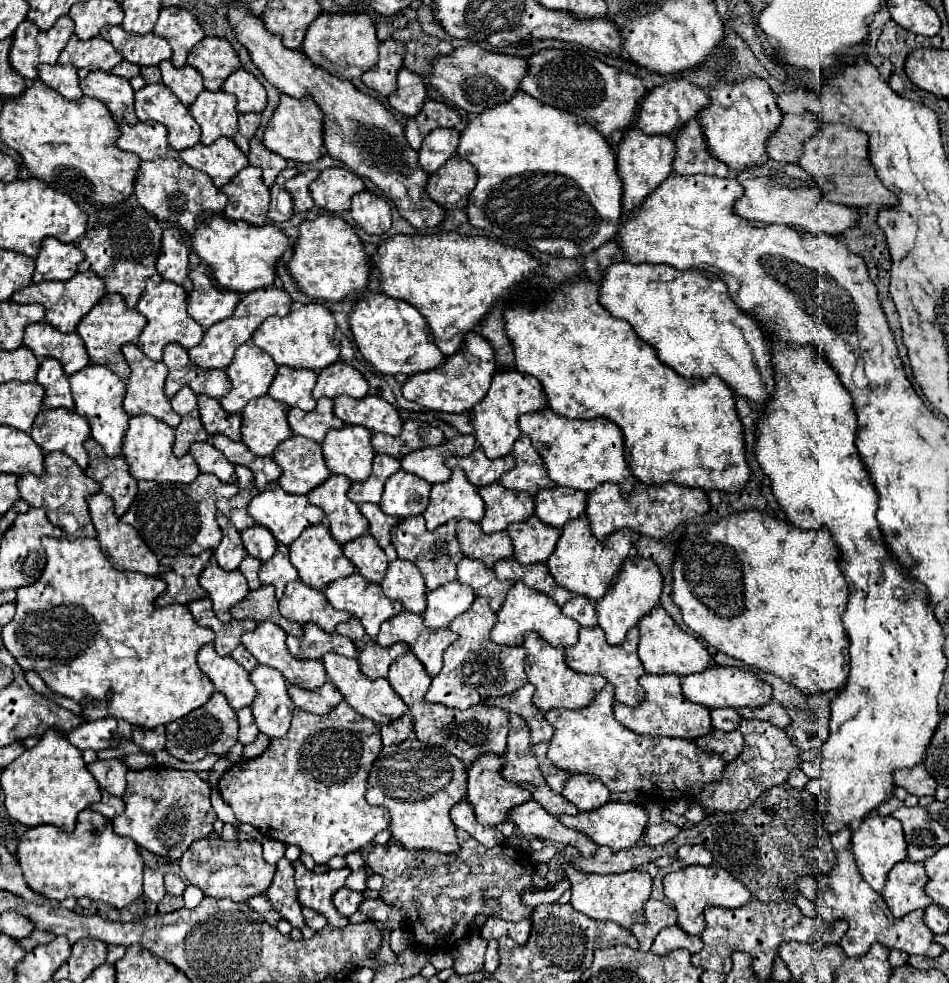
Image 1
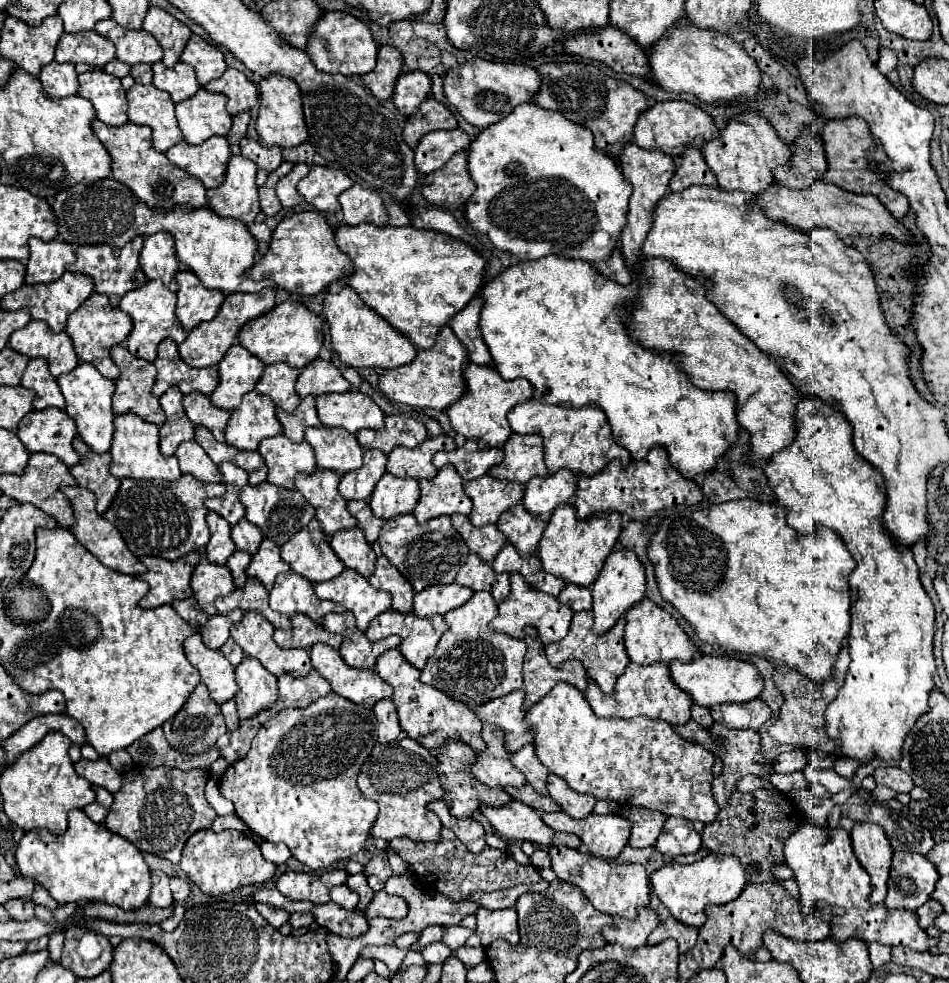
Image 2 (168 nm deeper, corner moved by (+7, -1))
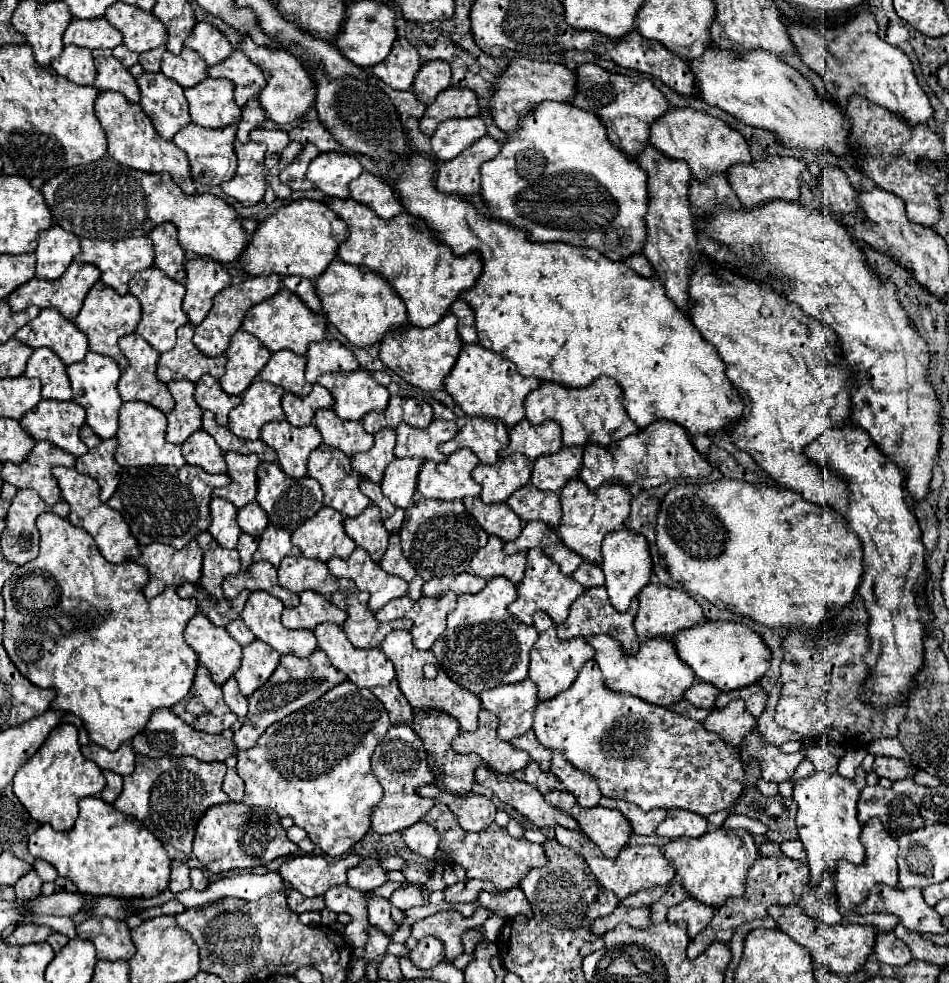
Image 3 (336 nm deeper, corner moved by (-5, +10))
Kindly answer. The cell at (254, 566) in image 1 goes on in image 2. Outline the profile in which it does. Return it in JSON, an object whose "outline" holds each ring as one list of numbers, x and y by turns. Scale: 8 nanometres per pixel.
{"outline":[[235,551,229,559,227,559,227,567,231,569,231,575,233,575,233,583,235,587,243,587,243,583,247,581,247,575,245,575,245,567,249,563,251,555,247,551]]}

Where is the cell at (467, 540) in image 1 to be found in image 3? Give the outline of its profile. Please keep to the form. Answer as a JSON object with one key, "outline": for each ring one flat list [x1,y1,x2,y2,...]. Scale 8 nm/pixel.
{"outline":[[471,496,463,498,463,504,487,534,495,534,503,542,515,540,523,530,523,522,507,504,483,504,481,498]]}

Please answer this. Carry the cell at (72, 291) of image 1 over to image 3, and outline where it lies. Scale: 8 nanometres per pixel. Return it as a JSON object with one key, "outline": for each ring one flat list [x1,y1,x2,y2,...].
{"outline":[[73,262,65,274,57,280,41,280,41,278,33,278,29,280,27,284,19,286,9,298,9,306,15,310,15,312,21,312,25,310,27,306,35,304,39,308,55,308,59,310,67,320,75,320,75,316,79,314,81,306,83,306,83,300,87,296,87,292,93,288,93,284,99,280,99,268,95,268,93,264,85,264,85,262]]}

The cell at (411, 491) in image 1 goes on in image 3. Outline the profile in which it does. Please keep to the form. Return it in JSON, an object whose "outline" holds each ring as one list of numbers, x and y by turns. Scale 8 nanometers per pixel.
{"outline":[[393,458,387,466,381,480,381,490,395,508,409,508,413,504,421,466,421,458]]}

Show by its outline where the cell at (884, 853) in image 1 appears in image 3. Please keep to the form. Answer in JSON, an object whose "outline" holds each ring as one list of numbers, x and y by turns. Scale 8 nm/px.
{"outline":[[869,820,863,826,861,832,861,842,867,850,865,862,859,866,853,866,851,862,841,862,837,876,835,876,835,888,837,888,837,898,839,898,839,912,849,920,849,923,861,923,863,925,873,924,878,930,893,930,899,923,897,916,889,913,859,915,854,912,857,904,861,904,867,898,867,892,875,886,875,884,887,884,891,888,897,886,897,840,883,828,881,820]]}

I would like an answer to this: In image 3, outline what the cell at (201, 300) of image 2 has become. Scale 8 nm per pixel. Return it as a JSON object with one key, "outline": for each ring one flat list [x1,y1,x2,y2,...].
{"outline":[[205,258,187,260,185,272,187,272,187,282,185,282,187,294,183,300,183,310,187,312,189,322,197,326,211,310,213,296,229,286,231,276,219,262]]}

